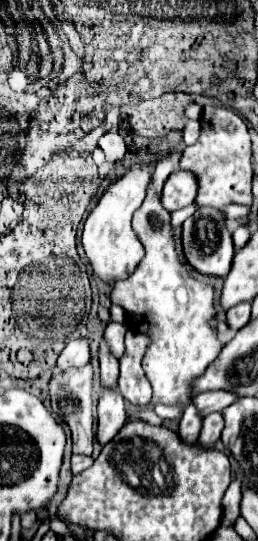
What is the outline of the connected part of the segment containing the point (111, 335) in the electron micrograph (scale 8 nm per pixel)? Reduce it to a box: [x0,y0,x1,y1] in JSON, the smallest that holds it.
[104,322,128,358]

